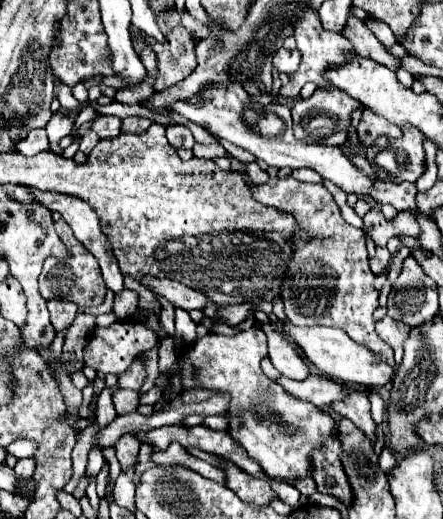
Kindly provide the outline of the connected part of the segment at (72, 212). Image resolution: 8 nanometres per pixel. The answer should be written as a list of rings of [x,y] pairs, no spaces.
[[[33,190],[33,198],[45,206],[49,206],[49,210],[57,210],[67,222],[69,226],[73,228],[75,232],[75,238],[99,260],[99,266],[101,266],[101,272],[103,272],[103,280],[107,284],[107,288],[111,288],[113,292],[121,292],[125,286],[123,286],[123,276],[117,268],[117,258],[113,258],[113,250],[109,250],[109,240],[105,238],[105,234],[101,234],[101,228],[99,228],[99,218],[97,214],[85,204],[81,202],[79,198],[73,198],[73,196],[65,196],[65,194],[57,194],[57,192],[41,192],[41,190]]]

